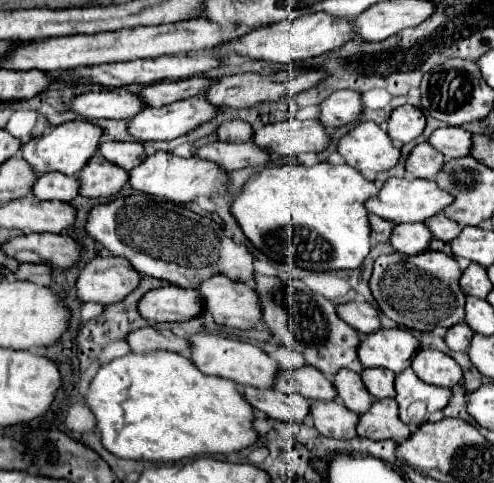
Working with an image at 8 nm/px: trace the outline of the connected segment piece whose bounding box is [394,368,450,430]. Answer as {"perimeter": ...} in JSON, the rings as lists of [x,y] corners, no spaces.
{"perimeter":[[[406,368],[396,376],[394,388],[400,420],[408,424],[410,430],[422,426],[434,410],[442,410],[450,398],[450,388],[436,388],[432,384],[422,382],[412,372],[412,368]]]}

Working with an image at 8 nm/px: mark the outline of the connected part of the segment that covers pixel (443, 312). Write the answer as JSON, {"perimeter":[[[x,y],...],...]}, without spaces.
{"perimeter":[[[426,250],[422,254],[414,254],[414,256],[404,256],[404,254],[398,254],[398,252],[392,252],[392,254],[386,254],[386,256],[380,256],[376,262],[374,262],[374,272],[372,272],[372,278],[368,282],[370,286],[370,292],[378,304],[378,310],[382,314],[386,314],[390,320],[394,320],[396,324],[402,324],[410,330],[436,330],[436,328],[450,328],[450,324],[458,324],[464,320],[464,294],[460,290],[460,268],[456,264],[456,260],[448,254],[442,254],[442,252],[432,252],[432,250]]]}

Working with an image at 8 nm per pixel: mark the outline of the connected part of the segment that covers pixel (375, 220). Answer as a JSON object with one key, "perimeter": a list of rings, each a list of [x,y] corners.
{"perimeter":[[[368,216],[368,220],[370,220],[370,228],[372,228],[370,236],[376,242],[386,242],[390,238],[390,232],[392,232],[394,224],[390,224],[390,222],[386,222],[386,220],[378,218],[378,216]]]}

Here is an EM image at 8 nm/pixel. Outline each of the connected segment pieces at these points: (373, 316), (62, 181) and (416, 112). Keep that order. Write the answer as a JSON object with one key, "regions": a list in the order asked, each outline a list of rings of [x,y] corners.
{"regions":[[[[352,300],[352,302],[338,304],[336,312],[348,326],[358,330],[360,334],[368,334],[380,328],[378,310],[364,300]]],[[[48,172],[40,176],[32,186],[32,196],[38,200],[62,200],[70,202],[78,196],[76,176],[64,176],[60,172]]],[[[404,104],[404,106],[396,108],[392,112],[392,116],[388,118],[388,130],[386,132],[394,142],[406,144],[406,142],[410,142],[422,134],[424,124],[426,124],[426,118],[424,118],[422,110],[416,106]]]]}

